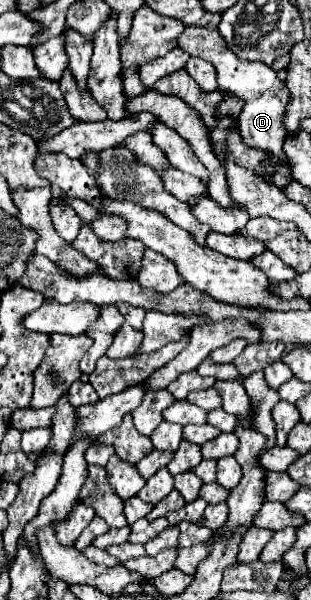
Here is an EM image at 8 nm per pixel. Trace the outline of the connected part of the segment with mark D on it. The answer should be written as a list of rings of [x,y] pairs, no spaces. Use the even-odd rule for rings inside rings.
[[[185,26],[185,30],[179,36],[179,48],[185,50],[189,56],[197,56],[197,58],[211,62],[217,70],[219,88],[233,92],[235,96],[245,100],[245,106],[237,120],[239,134],[247,146],[267,152],[267,158],[263,162],[265,178],[271,178],[273,174],[277,174],[287,160],[283,152],[283,142],[285,142],[283,118],[285,118],[285,110],[289,104],[289,90],[285,82],[277,78],[275,70],[271,70],[269,66],[261,62],[243,62],[235,58],[235,54],[225,46],[225,40],[221,38],[217,30],[209,30],[201,26]],[[273,158],[279,158],[279,160],[273,160]]]

